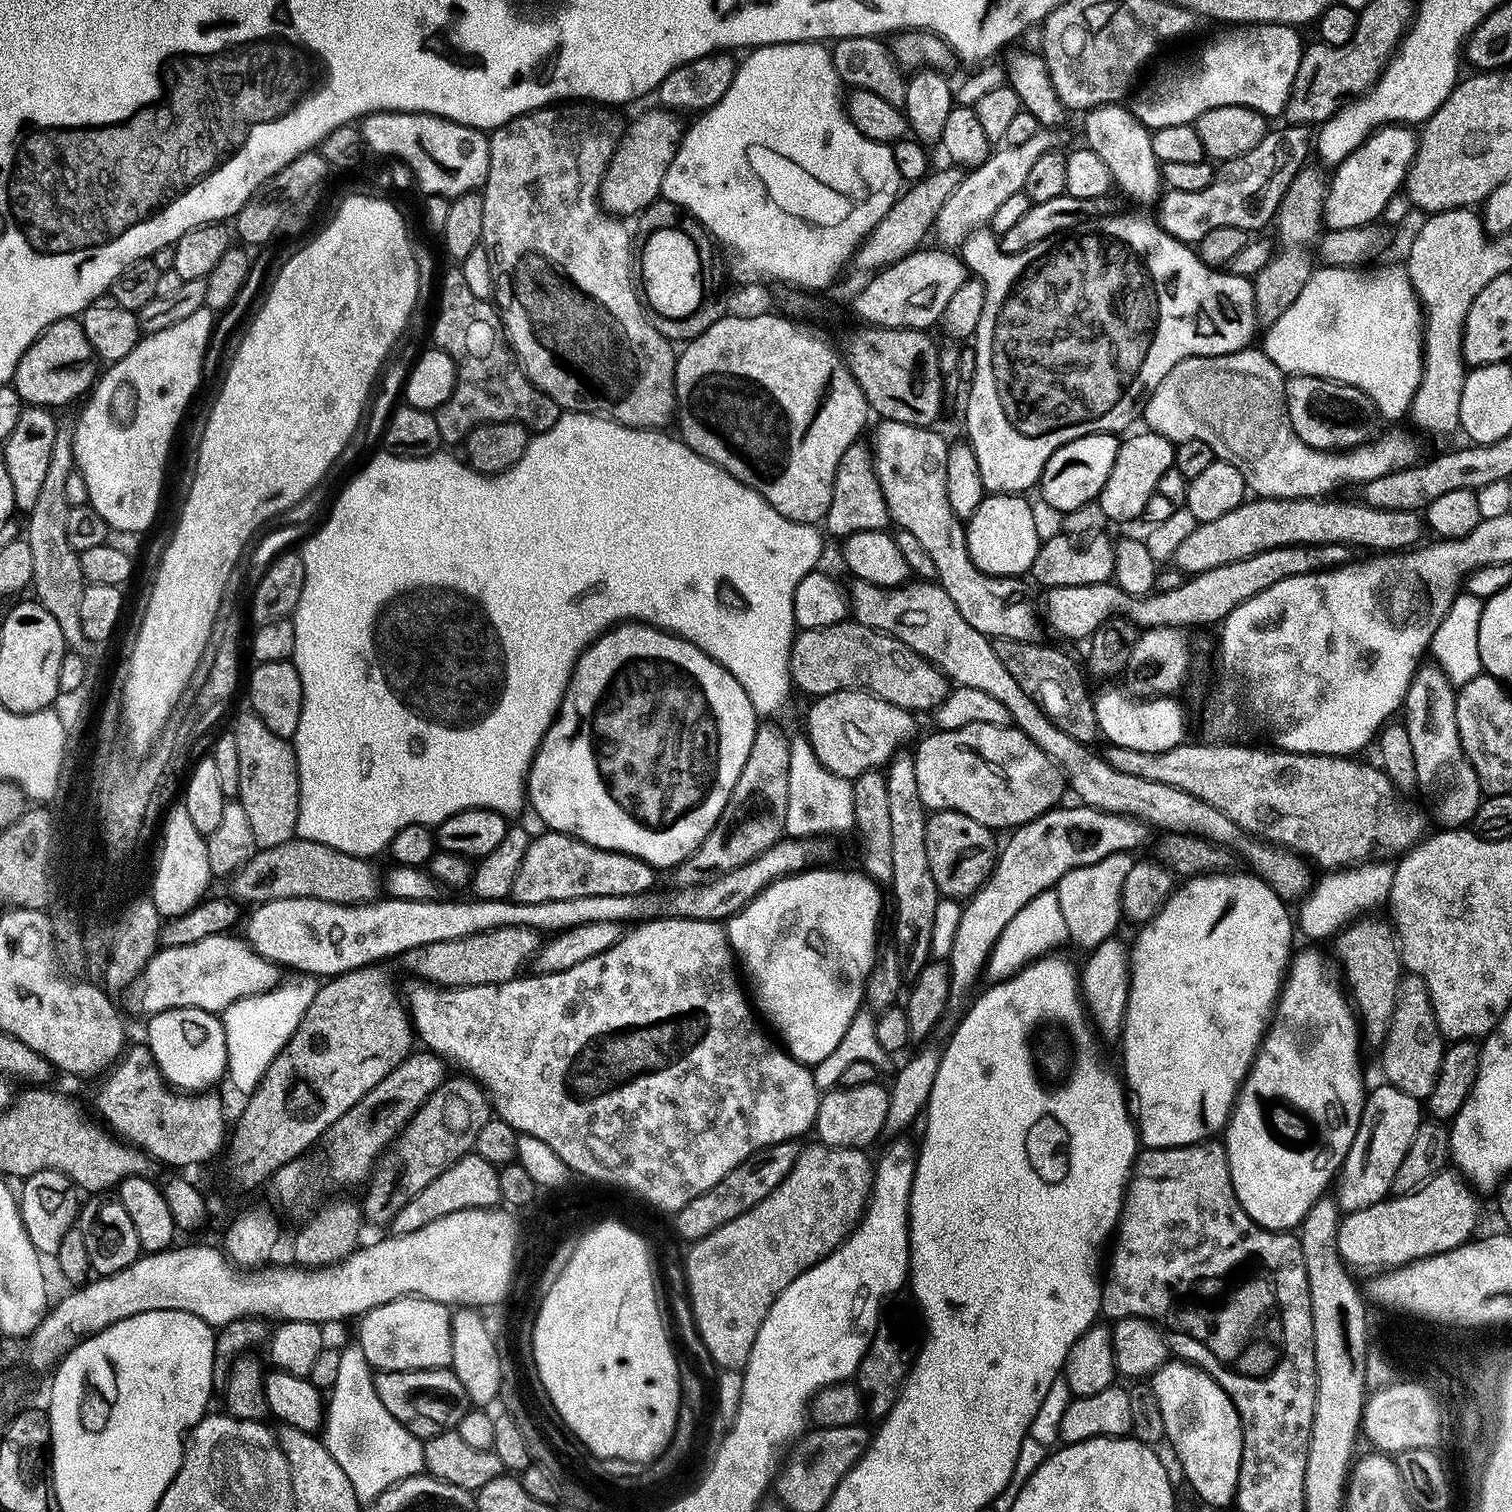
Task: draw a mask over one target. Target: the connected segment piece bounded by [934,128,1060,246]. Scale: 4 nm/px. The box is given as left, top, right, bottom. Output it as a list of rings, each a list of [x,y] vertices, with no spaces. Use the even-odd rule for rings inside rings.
[[[1042,128],[1029,141],[1022,142],[1019,146],[1001,147],[1002,150],[993,151],[984,164],[971,169],[956,191],[950,194],[948,201],[937,215],[934,232],[940,235],[939,243],[944,246],[963,245],[964,239],[971,234],[973,228],[987,225],[992,219],[994,210],[998,210],[1002,202],[1006,202],[1011,194],[1023,191],[1027,175],[1039,158],[1060,146],[1059,134],[1060,132],[1055,129]]]

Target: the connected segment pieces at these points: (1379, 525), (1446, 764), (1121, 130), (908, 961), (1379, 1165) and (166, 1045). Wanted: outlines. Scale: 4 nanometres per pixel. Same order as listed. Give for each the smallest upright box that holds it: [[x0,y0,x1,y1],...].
[[1172,497,1426,576],[1402,662,1482,829],[1083,104,1162,204],[886,750,942,978],[1334,1082,1421,1213],[148,1008,228,1094]]

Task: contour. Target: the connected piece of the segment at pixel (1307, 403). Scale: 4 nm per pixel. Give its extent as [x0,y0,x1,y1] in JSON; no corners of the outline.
[1284,375,1377,452]

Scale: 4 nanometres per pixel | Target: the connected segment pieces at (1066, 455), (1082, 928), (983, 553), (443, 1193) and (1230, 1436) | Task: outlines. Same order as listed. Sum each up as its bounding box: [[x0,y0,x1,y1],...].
[[1038,432,1121,514],[1054,852,1133,950],[964,492,1042,578],[390,1154,500,1234],[1150,1358,1244,1508]]

